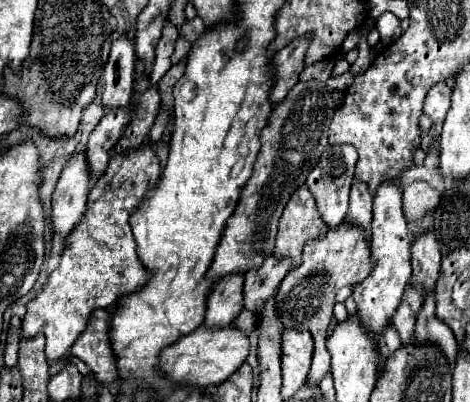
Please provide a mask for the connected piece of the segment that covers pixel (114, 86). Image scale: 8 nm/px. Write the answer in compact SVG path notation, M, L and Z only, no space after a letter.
M113 33L109 61L103 71L105 107L129 103L133 93L133 65L135 65L135 51L131 39L125 33Z

